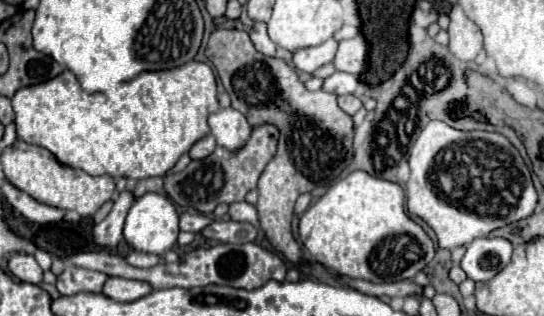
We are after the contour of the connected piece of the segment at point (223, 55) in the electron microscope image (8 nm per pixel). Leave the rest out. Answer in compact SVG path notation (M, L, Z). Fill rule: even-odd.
M237 28L235 30L213 30L209 36L209 42L207 42L207 48L205 48L205 56L215 66L215 70L219 70L217 74L219 74L221 84L225 86L227 94L231 96L231 106L235 110L239 110L251 126L269 122L269 124L275 124L279 130L283 130L279 136L277 154L267 164L267 168L263 170L263 174L259 178L259 186L257 186L257 190L259 190L259 202L257 202L259 226L265 232L265 236L269 238L271 246L277 252L281 252L291 264L307 262L301 244L291 234L293 204L301 194L315 190L319 184L331 184L345 170L347 160L351 158L351 152L353 152L353 120L337 106L335 94L329 94L323 90L309 92L303 86L303 82L297 80L297 72L293 68L289 68L283 60L267 58L267 56L259 54L253 48L249 34L245 30L237 30Z

